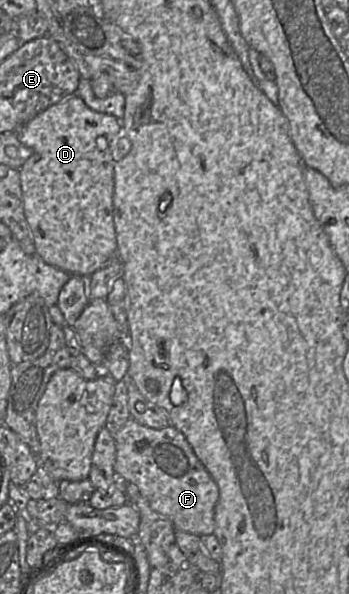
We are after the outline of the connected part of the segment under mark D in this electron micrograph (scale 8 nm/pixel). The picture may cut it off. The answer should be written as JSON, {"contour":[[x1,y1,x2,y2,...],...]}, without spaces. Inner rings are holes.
{"contour":[[76,94,55,103,16,132,19,141,32,149,32,155,19,168,23,206,36,254,47,264,84,278,117,256,113,219,114,158,118,139,124,136,121,121,115,116,90,109]]}

